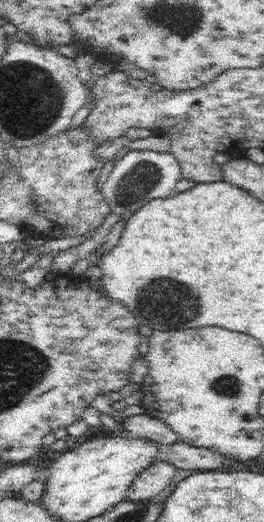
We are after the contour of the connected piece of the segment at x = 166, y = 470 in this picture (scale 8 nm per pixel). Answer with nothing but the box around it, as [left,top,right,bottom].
[126,458,176,503]

